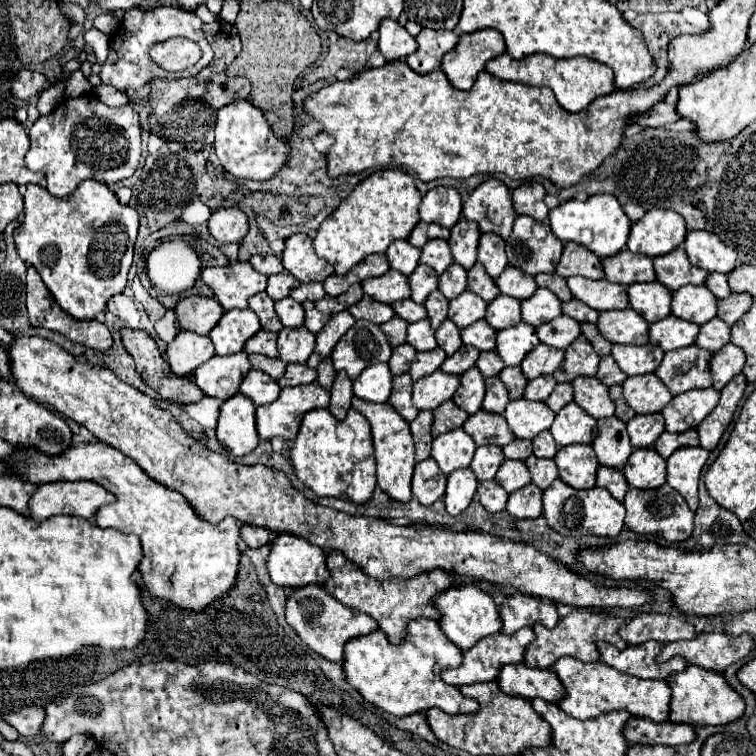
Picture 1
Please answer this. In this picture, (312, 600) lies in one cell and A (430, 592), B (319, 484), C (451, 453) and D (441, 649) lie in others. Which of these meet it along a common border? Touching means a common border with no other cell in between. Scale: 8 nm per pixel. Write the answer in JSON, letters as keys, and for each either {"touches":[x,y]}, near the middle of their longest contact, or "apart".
{"A":{"touches":[351,607]},"B":"apart","C":"apart","D":{"touches":[353,639]}}

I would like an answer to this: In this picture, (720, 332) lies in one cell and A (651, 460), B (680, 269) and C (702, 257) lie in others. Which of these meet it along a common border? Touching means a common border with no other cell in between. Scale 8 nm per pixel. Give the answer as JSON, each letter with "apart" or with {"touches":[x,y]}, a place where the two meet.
{"A":"apart","B":"apart","C":"apart"}

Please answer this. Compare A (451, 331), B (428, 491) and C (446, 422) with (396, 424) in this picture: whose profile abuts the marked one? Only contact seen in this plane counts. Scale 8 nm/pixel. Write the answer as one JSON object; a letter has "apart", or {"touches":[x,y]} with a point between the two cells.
{"A":"apart","B":{"touches":[411,478]},"C":"apart"}

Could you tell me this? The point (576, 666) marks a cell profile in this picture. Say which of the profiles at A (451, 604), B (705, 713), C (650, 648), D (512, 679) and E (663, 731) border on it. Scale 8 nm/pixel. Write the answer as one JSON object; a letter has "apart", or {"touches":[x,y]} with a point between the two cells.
{"A":"apart","B":{"touches":[669,699]},"C":{"touches":[629,673]},"D":{"touches":[559,682]},"E":{"touches":[650,719]}}

